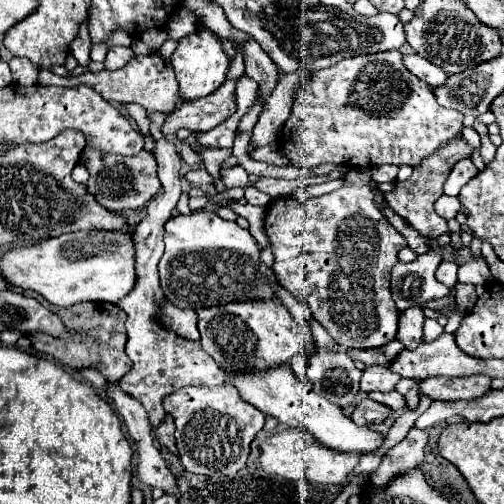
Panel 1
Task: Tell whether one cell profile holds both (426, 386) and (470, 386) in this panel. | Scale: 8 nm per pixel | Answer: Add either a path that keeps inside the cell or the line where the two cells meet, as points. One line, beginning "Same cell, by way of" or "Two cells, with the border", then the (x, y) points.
Same cell, by way of (467, 393)

